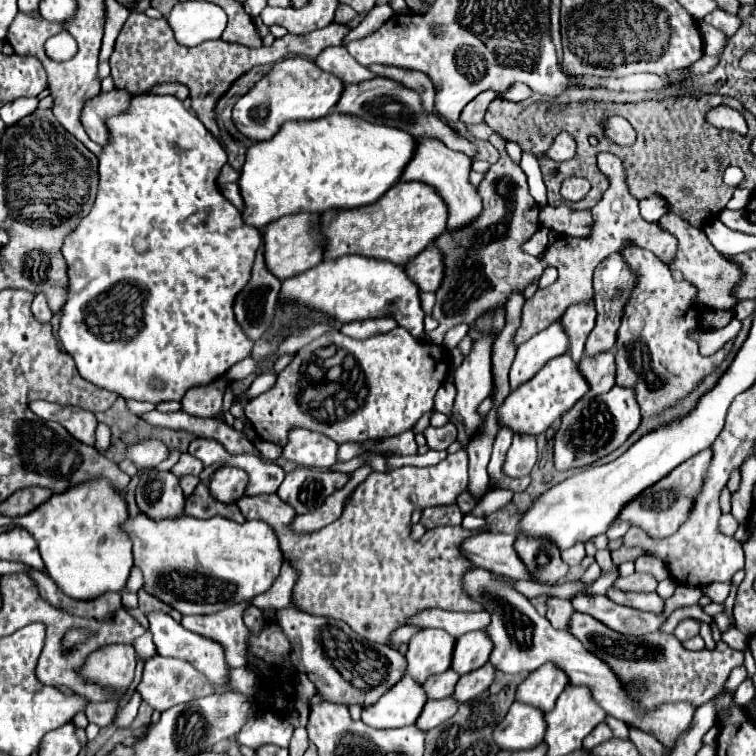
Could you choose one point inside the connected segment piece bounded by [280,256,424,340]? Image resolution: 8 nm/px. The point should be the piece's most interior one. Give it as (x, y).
(350, 288)

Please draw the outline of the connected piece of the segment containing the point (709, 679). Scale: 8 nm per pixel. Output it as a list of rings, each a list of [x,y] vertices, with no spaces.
[[[580,612],[572,614],[568,632],[572,636],[576,636],[592,654],[598,654],[598,658],[602,658],[604,662],[614,666],[614,670],[618,670],[618,674],[622,674],[622,680],[626,682],[626,686],[634,686],[634,694],[638,694],[638,698],[642,698],[642,706],[646,706],[646,708],[660,706],[662,702],[678,702],[678,700],[698,702],[698,706],[700,706],[702,702],[708,702],[710,698],[716,698],[722,692],[722,686],[724,686],[728,674],[732,672],[732,668],[744,664],[744,652],[732,650],[724,642],[718,642],[716,650],[704,648],[700,652],[692,652],[692,650],[686,650],[676,640],[674,634],[660,632],[660,634],[646,634],[642,638],[626,638],[624,634],[614,634],[612,630],[606,630],[606,626],[602,626],[596,618],[590,618],[588,614],[580,614]]]

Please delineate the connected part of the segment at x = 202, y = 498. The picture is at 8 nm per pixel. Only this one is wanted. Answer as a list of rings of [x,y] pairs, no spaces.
[[[202,478],[202,482],[198,484],[196,492],[186,500],[186,514],[194,516],[194,518],[210,518],[210,516],[222,516],[222,518],[230,518],[234,522],[244,522],[244,516],[240,512],[240,508],[236,504],[224,504],[214,500],[208,490],[204,488],[208,482],[206,478]]]

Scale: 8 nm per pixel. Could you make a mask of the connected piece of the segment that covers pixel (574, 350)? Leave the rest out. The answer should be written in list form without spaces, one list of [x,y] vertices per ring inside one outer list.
[[[578,302],[574,306],[568,306],[560,320],[566,326],[566,332],[570,332],[570,350],[568,350],[568,354],[572,354],[574,362],[580,362],[580,358],[584,354],[586,338],[592,332],[594,320],[596,320],[594,304],[592,302]]]

